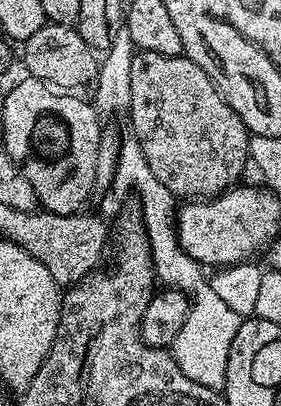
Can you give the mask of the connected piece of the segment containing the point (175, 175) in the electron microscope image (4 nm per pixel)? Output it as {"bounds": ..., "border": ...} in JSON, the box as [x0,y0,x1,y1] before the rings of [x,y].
{"bounds":[126,51,250,198],"border":[[[137,51],[130,62],[130,86],[129,96],[126,105],[127,111],[132,111],[132,130],[131,135],[140,143],[142,154],[145,155],[146,162],[149,163],[150,171],[158,181],[162,182],[166,189],[170,190],[176,198],[211,198],[235,185],[236,180],[244,172],[244,167],[249,167],[250,157],[248,154],[248,142],[250,133],[248,127],[234,114],[234,110],[222,98],[222,94],[214,86],[214,82],[202,70],[202,66],[195,64],[189,56],[183,54],[179,56],[166,56],[164,54],[154,54],[153,52]]]}

